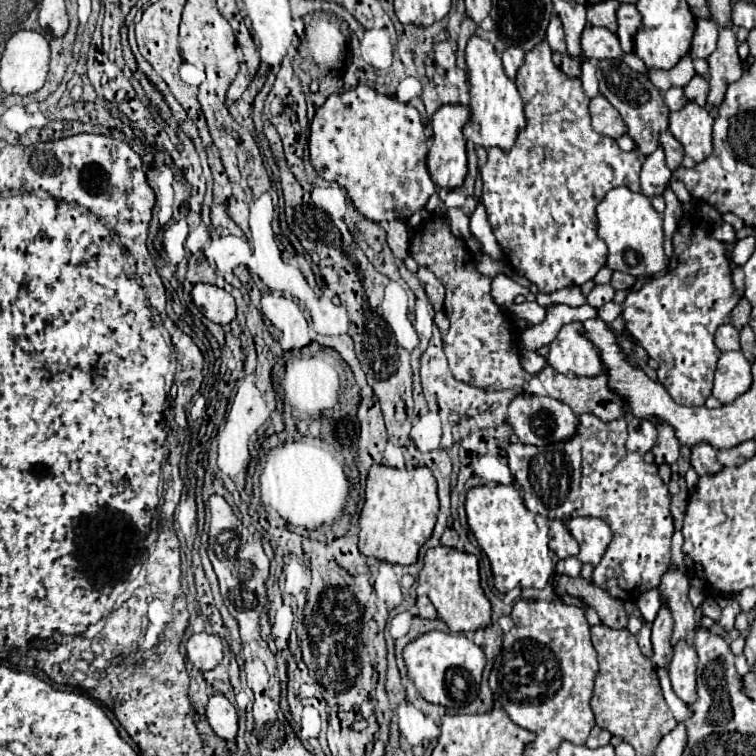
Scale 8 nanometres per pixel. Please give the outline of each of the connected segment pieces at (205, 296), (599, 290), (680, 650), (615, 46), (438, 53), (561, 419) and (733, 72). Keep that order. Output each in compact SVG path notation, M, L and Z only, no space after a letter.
M199 283L191 291L191 297L193 297L193 303L197 305L197 309L209 321L219 323L219 325L227 325L235 319L235 299L225 289Z
M595 285L593 291L587 295L587 303L595 309L599 309L601 305L605 305L607 301L611 301L615 295L613 287L611 285Z
M679 641L673 647L673 661L669 665L669 679L675 695L685 701L693 703L695 695L695 669L697 669L697 651L693 645Z
M587 27L581 35L581 49L583 55L591 61L601 59L619 59L623 55L617 35L613 35L609 29L603 27Z
M449 41L435 43L435 45L433 45L433 53L435 53L435 63L437 63L441 69L449 71L449 69L455 67L455 53L451 51Z
M517 395L509 403L509 425L513 427L513 433L519 437L521 443L529 445L545 445L553 441L565 441L573 437L575 427L579 423L579 417L571 411L571 407L559 399L553 399L549 395Z
M721 27L719 29L719 41L713 55L707 57L709 63L709 103L719 105L723 101L723 95L727 91L727 85L737 81L741 77L741 59L737 55L737 41L735 41L735 29Z

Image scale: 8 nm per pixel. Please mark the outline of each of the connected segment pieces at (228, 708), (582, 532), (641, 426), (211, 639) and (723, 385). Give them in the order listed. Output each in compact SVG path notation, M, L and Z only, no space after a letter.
M217 693L209 699L207 703L207 721L211 725L211 729L221 737L221 739L235 739L237 735L237 711L231 705L231 701Z
M577 517L577 519L569 519L567 527L569 527L573 539L581 547L579 561L581 563L591 563L593 567L597 567L605 549L607 549L607 545L609 545L609 541L611 541L609 525L601 519Z
M633 415L627 417L627 425L629 425L629 437L627 437L625 447L629 451L645 455L657 441L655 425L651 421L647 421L647 419L637 419Z
M193 633L187 641L187 657L201 671L213 669L223 657L221 639L209 633Z
M727 351L719 357L715 369L713 397L721 403L731 403L753 385L751 363L743 357L741 351Z

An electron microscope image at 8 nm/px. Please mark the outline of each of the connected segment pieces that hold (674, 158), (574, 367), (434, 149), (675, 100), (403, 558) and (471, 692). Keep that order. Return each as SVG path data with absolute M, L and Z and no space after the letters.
M663 131L663 133L659 133L659 145L665 151L667 167L671 171L675 171L681 165L681 159L683 159L683 147L681 147L681 143L669 131Z
M579 321L563 325L549 349L549 365L563 375L593 377L605 369L601 363L601 353L585 337Z
M443 105L431 119L433 127L433 145L427 155L427 167L433 183L441 189L459 189L467 177L467 151L465 151L465 137L463 125L467 123L469 109L463 105Z
M671 87L669 91L663 93L663 99L665 99L665 105L669 107L669 111L679 111L683 105L687 105L687 99L685 99L681 87Z
M373 465L365 485L365 505L359 517L359 551L381 561L411 565L417 561L421 545L431 537L439 513L437 481L429 467L393 469Z
M429 631L403 649L403 659L409 671L409 679L415 683L421 697L429 703L437 703L447 709L457 709L461 705L471 703L479 693L485 653L461 633Z

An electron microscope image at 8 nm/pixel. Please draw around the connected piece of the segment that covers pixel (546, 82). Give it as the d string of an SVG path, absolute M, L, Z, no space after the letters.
M541 41L537 47L533 47L531 51L525 53L525 61L523 65L519 67L517 71L517 89L523 97L523 103L525 103L525 119L527 119L527 125L525 129L517 135L517 141L515 145L509 149L509 151L503 151L503 149L497 149L492 147L487 150L487 163L481 167L481 179L483 179L483 205L485 205L485 211L487 211L487 217L489 217L489 223L493 227L493 233L497 237L497 243L499 247L503 249L503 253L507 255L509 259L509 265L513 267L515 273L527 277L531 283L537 285L537 289L541 293L553 293L553 291L559 291L559 289L565 289L565 287L581 287L585 281L593 279L597 275L597 271L605 265L605 259L607 259L607 247L605 243L597 237L597 227L595 227L595 207L597 203L607 195L607 191L615 189L615 187L629 187L631 191L641 191L641 183L639 183L639 171L641 171L641 157L637 151L621 151L617 141L611 139L611 137L605 137L605 135L599 135L593 131L591 127L591 117L589 117L589 97L583 93L583 87L579 85L579 81L573 81L569 79L559 67L555 67L555 63L551 61L551 49L549 49L549 43Z

